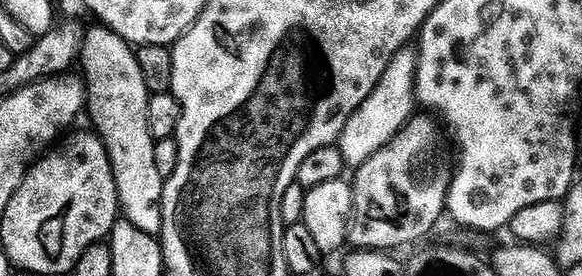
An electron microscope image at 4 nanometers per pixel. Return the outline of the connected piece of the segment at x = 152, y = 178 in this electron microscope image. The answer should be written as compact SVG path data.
M95 25L92 31L88 30L84 36L81 52L82 74L89 84L89 115L95 122L94 130L101 136L111 157L111 166L115 168L115 180L119 189L119 206L121 215L126 222L132 223L137 229L145 233L158 236L163 230L163 184L161 174L157 173L157 164L154 160L156 139L149 133L147 120L147 79L143 76L143 67L134 55L132 44L121 38L116 31L108 27Z

